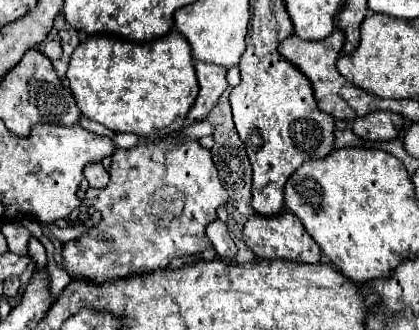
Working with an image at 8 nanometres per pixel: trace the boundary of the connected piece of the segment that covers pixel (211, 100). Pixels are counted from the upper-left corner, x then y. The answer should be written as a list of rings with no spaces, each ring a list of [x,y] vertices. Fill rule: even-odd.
[[[196,63],[196,75],[198,75],[198,83],[200,83],[200,93],[198,99],[194,103],[194,107],[188,113],[186,123],[198,123],[202,119],[208,117],[208,113],[212,111],[212,107],[216,105],[218,97],[222,95],[222,91],[228,87],[226,83],[226,67],[218,67],[218,65],[210,65],[210,63]]]

